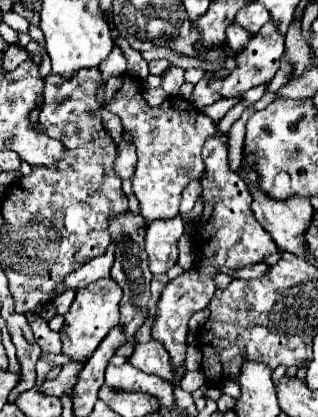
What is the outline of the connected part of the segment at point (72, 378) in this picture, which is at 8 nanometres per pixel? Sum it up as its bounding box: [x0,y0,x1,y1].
[43,363,83,397]

